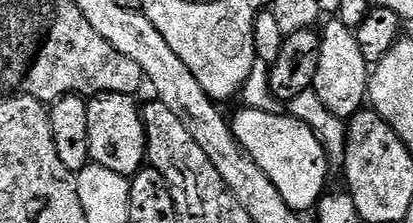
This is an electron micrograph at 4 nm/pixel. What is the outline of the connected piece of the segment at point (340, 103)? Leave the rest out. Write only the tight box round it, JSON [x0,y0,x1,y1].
[314,20,370,120]

